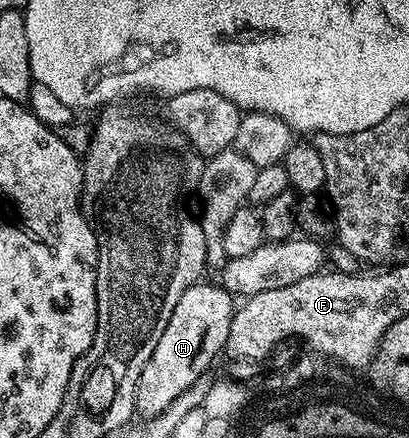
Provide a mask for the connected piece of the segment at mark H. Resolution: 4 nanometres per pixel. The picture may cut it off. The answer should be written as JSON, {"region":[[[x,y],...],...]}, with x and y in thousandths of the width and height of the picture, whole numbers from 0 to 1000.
{"region":[[[487,642],[450,660],[450,678],[440,678],[440,687],[430,687],[430,705],[421,705],[421,724],[401,749],[401,763],[391,779],[381,779],[381,797],[372,797],[372,815],[352,833],[352,852],[342,852],[342,870],[333,879],[328,925],[340,950],[364,952],[411,934],[411,925],[421,925],[421,916],[430,916],[430,906],[440,906],[440,897],[469,879],[469,870],[516,845],[513,826],[545,808],[557,779],[557,751],[567,751],[577,683],[531,644],[504,644]]]}

